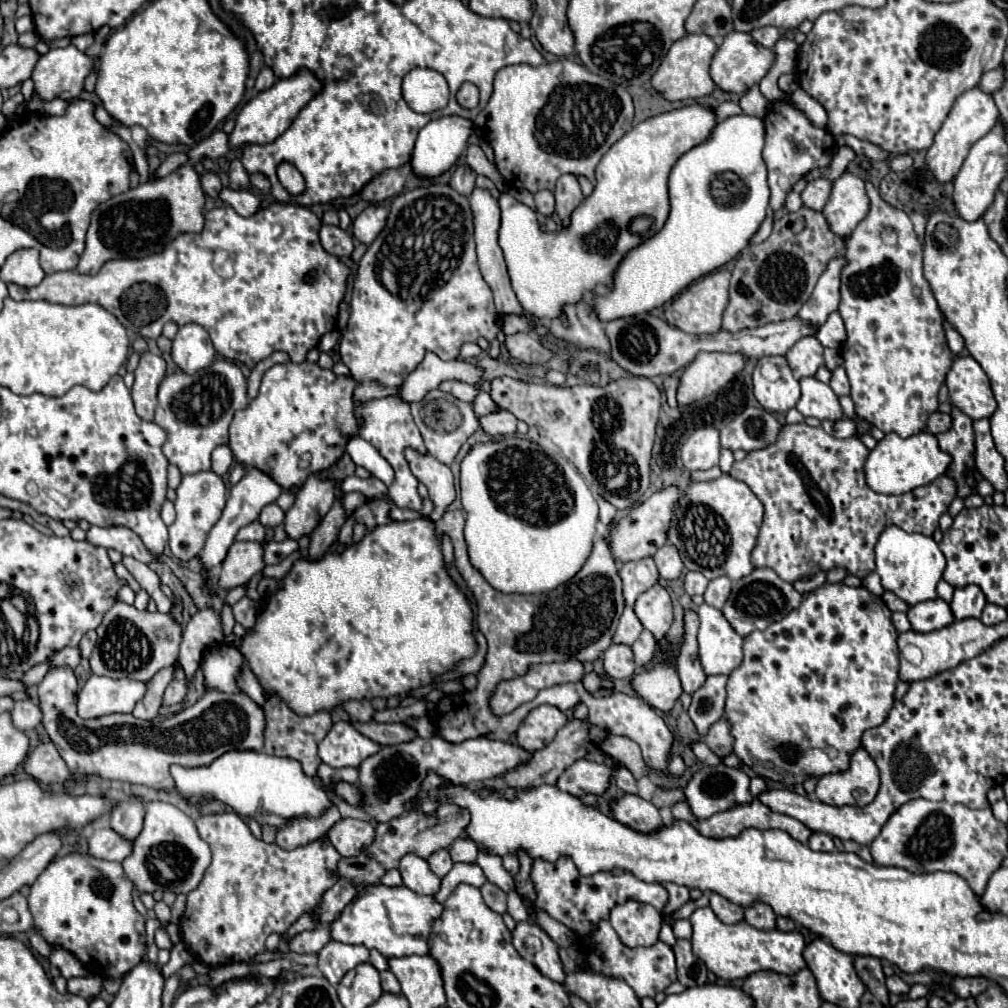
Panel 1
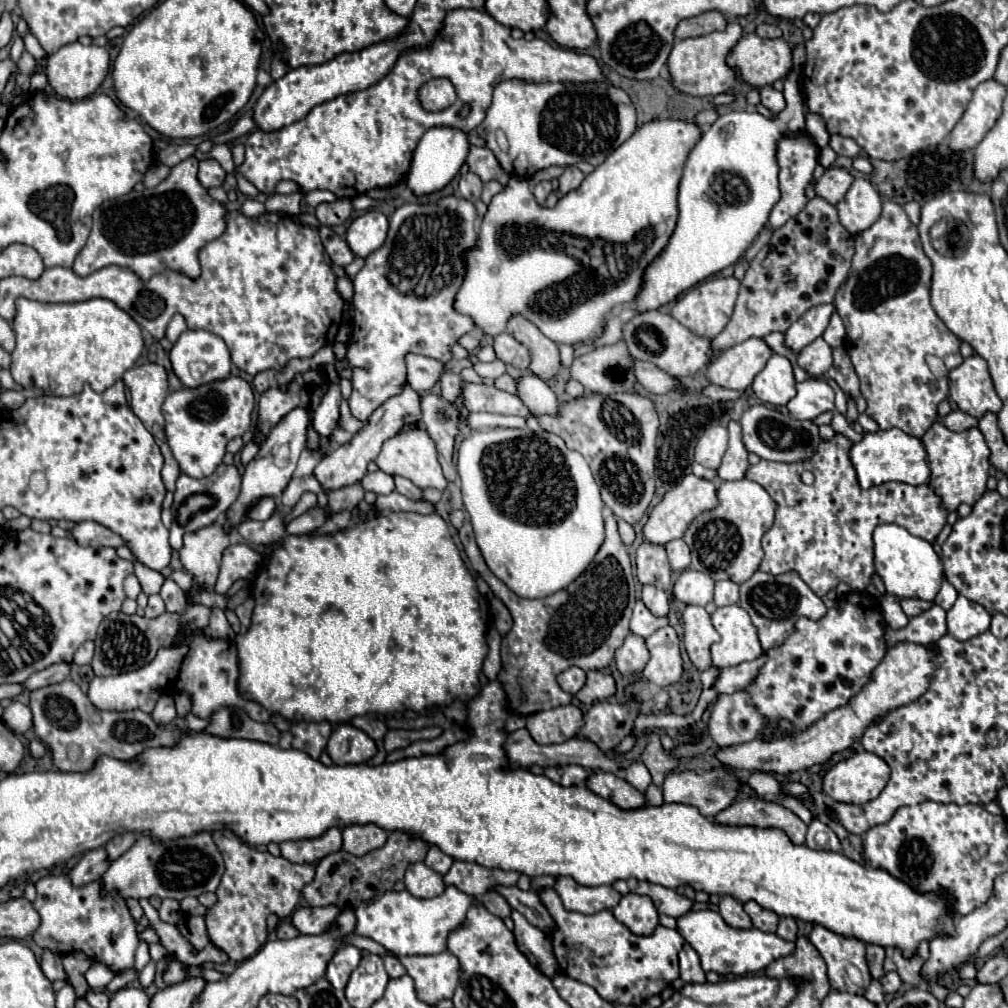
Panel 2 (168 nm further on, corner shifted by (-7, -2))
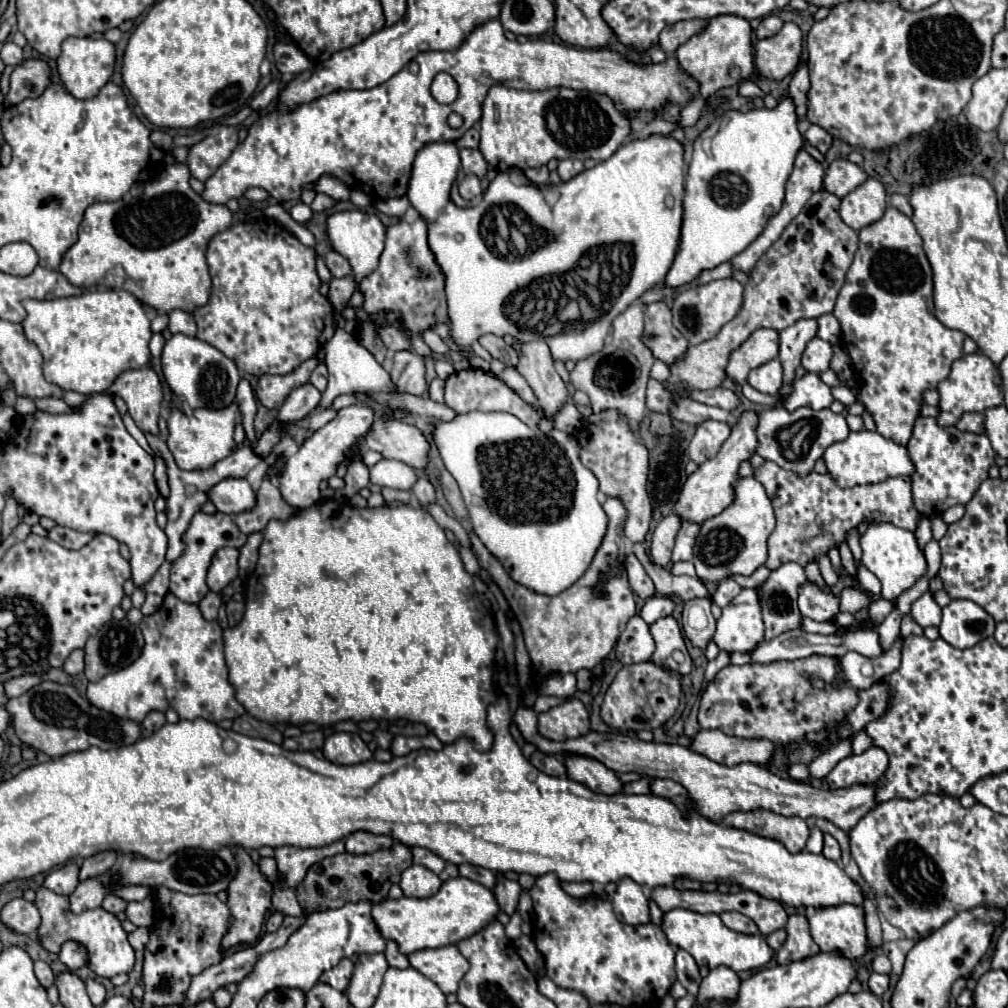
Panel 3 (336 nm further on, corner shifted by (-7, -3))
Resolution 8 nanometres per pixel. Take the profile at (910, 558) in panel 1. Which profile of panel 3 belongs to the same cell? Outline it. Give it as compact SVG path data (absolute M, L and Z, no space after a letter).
M881 524L881 526L869 526L867 532L861 536L861 548L863 548L863 564L869 572L873 572L881 580L881 598L895 600L905 590L913 588L915 582L923 576L927 576L927 560L923 550L919 548L919 542L913 532L901 530L893 524Z

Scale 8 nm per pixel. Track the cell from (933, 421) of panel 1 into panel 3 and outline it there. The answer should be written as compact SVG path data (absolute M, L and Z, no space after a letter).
M975 412L963 414L955 426L957 426L959 430L963 430L963 432L981 434L981 432L983 432L983 416L981 416L981 414L975 414Z

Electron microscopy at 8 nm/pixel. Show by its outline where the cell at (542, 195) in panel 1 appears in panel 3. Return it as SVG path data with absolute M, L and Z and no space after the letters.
M547 166L533 168L533 170L525 170L525 176L527 176L529 182L533 182L535 186L541 186L541 184L547 184L547 180L549 180L549 170L547 170Z

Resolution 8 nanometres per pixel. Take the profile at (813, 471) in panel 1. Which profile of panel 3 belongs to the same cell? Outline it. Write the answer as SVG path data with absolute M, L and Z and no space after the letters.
M763 462L763 466L755 468L755 480L763 484L777 518L777 526L767 540L769 556L765 566L769 570L777 570L785 562L797 562L803 568L809 562L817 562L821 556L829 554L831 548L839 548L847 540L849 530L857 528L861 522L889 522L915 532L923 518L913 504L911 478L887 478L869 486L841 488L829 472L799 476L783 470L775 462Z

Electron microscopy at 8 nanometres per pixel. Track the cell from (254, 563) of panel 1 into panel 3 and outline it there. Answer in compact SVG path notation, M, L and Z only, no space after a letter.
M221 548L209 568L207 584L211 592L221 592L239 570L239 550L237 548Z

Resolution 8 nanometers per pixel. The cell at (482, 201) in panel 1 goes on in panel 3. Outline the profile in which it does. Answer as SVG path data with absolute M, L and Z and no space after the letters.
M511 336L505 338L509 344L519 344L521 348L521 360L517 364L519 374L529 382L535 396L539 398L539 404L543 412L547 414L545 420L541 420L541 430L551 430L551 416L567 402L567 388L561 376L557 374L553 366L551 350L545 342L519 342Z

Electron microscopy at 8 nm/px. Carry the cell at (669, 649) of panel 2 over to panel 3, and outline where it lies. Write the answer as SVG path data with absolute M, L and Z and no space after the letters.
M673 616L657 620L651 626L651 636L657 646L651 656L651 662L655 666L661 666L667 672L675 672L679 676L685 676L691 672L691 668L693 668L691 658L687 654L679 624L675 622Z

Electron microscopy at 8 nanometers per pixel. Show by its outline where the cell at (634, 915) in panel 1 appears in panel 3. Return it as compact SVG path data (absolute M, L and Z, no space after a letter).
M623 878L617 884L617 892L611 896L611 904L619 922L625 922L629 926L641 926L651 922L649 900L643 894L641 886L631 878Z

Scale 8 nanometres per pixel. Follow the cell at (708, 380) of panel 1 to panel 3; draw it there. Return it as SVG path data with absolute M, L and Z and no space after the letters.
M769 328L755 330L737 350L731 352L729 362L725 366L725 374L727 378L743 386L751 370L777 358L777 354L779 354L779 334Z

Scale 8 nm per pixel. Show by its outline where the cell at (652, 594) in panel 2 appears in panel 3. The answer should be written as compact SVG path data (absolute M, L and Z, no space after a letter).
M633 554L627 556L625 568L627 568L627 574L629 574L629 586L633 588L633 592L637 592L643 600L655 596L653 580L649 578L649 574L645 572L645 568L641 566L641 562Z

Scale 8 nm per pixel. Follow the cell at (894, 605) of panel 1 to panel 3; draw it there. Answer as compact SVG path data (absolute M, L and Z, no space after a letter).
M925 592L921 598L917 598L911 604L911 616L915 618L915 622L921 628L925 628L925 626L939 626L939 622L941 622L941 608L933 600L931 592Z

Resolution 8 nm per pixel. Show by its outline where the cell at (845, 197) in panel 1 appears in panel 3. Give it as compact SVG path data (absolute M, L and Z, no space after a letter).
M869 178L841 200L841 220L855 232L877 222L887 206L887 194L881 182Z

